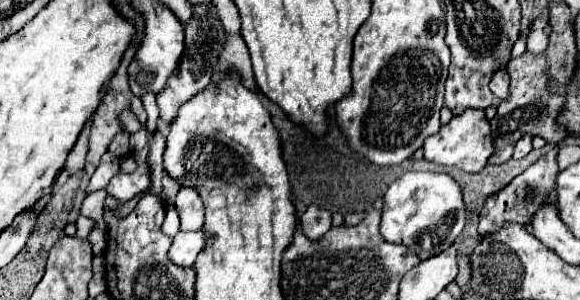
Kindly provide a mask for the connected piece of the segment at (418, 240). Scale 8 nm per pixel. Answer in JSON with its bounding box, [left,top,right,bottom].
[380,173,466,261]

